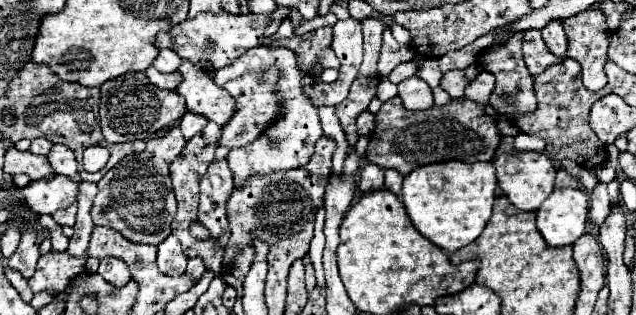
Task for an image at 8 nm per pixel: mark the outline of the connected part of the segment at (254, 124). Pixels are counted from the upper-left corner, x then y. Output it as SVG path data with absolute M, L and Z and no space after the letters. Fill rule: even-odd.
M267 69L261 73L247 73L241 79L229 81L225 85L225 89L233 95L235 101L235 113L233 117L223 125L221 129L221 137L219 137L219 147L243 147L251 141L255 141L259 137L259 133L273 121L275 113L277 113L277 97L273 95L273 85L277 83L279 71L277 69ZM243 93L243 95L241 95Z

